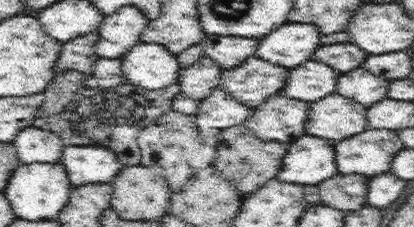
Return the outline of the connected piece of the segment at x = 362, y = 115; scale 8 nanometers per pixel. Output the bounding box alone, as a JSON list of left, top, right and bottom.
[306,94,368,143]

